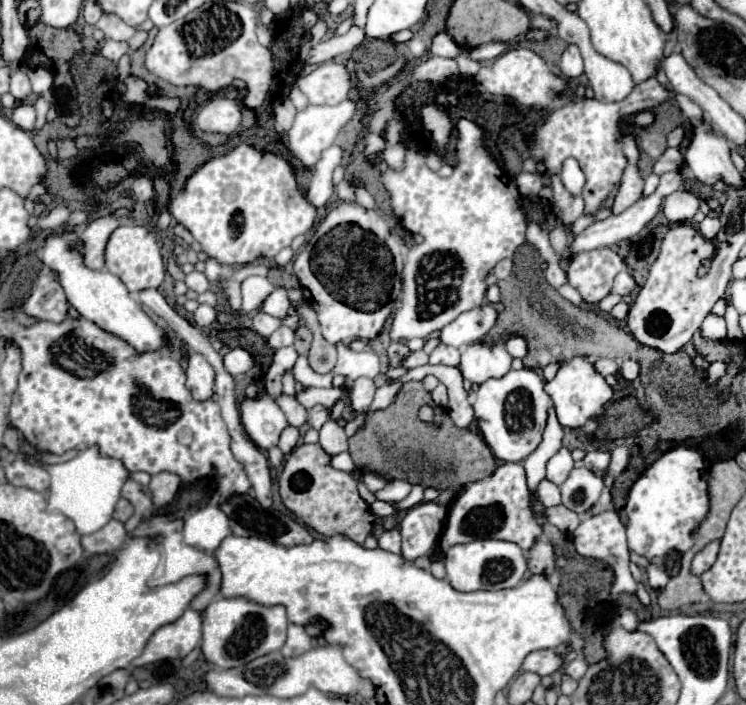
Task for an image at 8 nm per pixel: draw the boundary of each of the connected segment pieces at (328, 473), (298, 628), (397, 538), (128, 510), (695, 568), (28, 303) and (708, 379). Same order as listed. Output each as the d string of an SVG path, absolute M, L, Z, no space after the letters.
M319 443L299 445L293 449L289 459L285 461L285 469L279 477L279 493L285 507L295 513L307 527L315 529L325 537L345 535L359 545L367 539L371 529L375 527L375 515L369 505L357 493L357 481L345 473L337 471L329 465L329 455L321 449Z
M289 625L289 631L287 631L287 641L281 649L281 653L285 657L299 657L301 653L309 651L311 649L311 637L307 635L305 627L303 625Z
M399 529L383 531L383 535L379 537L379 549L389 551L389 553L399 553L401 551L401 533L399 533Z
M119 499L117 507L115 507L115 513L113 513L113 519L125 523L131 515L133 515L133 505L129 505L129 501L125 501L125 499Z
M711 541L705 549L701 549L701 551L695 555L695 559L693 559L691 573L693 573L693 575L705 573L705 571L713 565L713 561L717 559L717 551L719 551L719 541Z
M45 269L33 285L33 293L21 305L23 313L37 321L61 323L69 317L69 303L65 291L57 281L57 273Z
M715 361L711 363L707 369L705 369L705 383L707 385L715 385L729 369L729 363L723 363L723 361Z

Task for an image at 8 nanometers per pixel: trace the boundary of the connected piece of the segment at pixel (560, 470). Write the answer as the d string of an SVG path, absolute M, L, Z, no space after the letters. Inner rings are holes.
M561 449L555 457L551 457L551 461L547 463L547 479L555 485L561 485L569 473L573 469L573 457L571 457L571 451L569 449Z

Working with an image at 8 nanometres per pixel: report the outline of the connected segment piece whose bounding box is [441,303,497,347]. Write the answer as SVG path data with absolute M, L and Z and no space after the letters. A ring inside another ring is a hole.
M481 305L469 313L461 313L453 323L441 329L441 341L453 347L473 343L481 339L497 323L497 309L493 305Z

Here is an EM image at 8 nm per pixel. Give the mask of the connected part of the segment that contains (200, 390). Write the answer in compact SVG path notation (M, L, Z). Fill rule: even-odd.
M191 353L187 359L187 389L197 401L205 401L213 395L213 383L213 367L201 357L201 353Z

